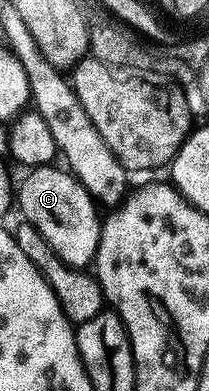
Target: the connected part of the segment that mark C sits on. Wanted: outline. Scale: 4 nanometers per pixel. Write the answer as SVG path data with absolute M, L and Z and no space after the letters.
M59 165L33 167L26 172L23 184L17 187L17 211L26 222L32 223L49 241L49 245L71 267L87 269L95 262L99 248L101 215L95 212L96 200L79 183L70 170Z

